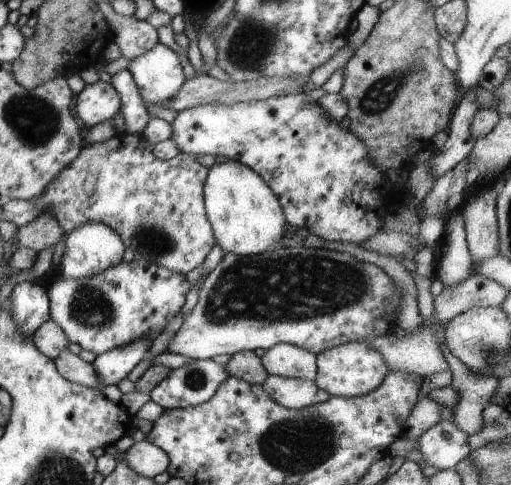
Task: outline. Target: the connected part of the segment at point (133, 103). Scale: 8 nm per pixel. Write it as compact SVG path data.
M126 68L116 73L111 76L110 84L119 94L119 111L125 120L123 133L140 134L150 117L147 116L147 110L139 97L138 87L133 81L131 72Z

